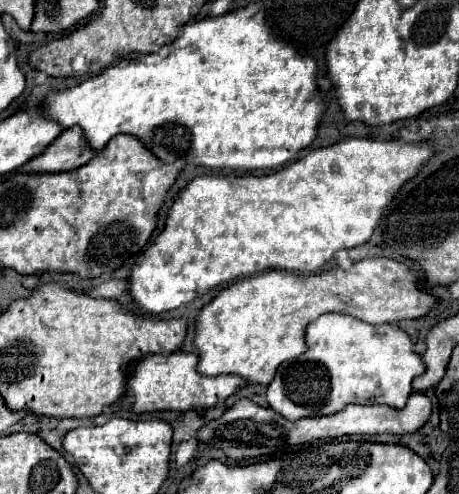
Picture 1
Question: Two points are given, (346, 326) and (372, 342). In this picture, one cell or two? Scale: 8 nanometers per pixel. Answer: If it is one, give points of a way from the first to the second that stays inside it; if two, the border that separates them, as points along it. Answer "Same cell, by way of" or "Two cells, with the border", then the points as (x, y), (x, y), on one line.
Same cell, by way of (360, 338)

